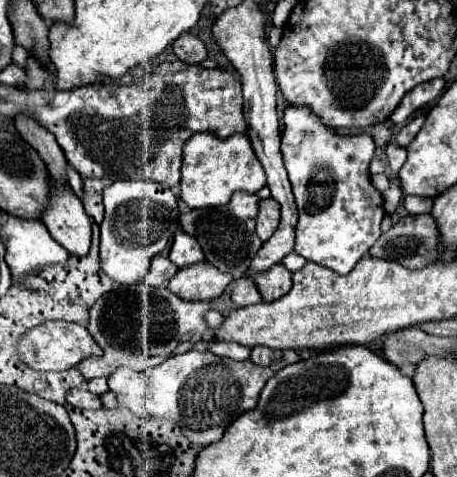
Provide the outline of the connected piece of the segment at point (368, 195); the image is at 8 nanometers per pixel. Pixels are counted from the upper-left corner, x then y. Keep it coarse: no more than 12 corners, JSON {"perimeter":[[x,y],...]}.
{"perimeter":[[285,109],[295,253],[347,275],[379,239],[371,133]]}

